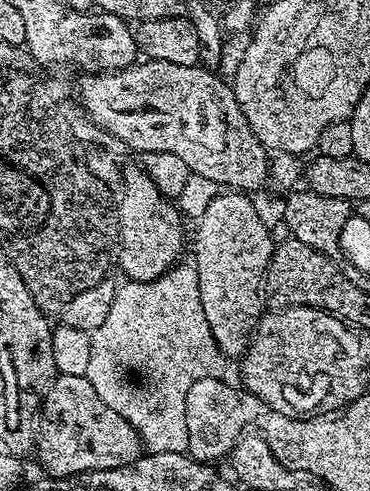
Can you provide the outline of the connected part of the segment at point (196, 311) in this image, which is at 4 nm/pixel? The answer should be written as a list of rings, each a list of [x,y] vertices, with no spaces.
[[[182,260],[151,282],[126,280],[123,283],[118,286],[112,300],[112,309],[109,310],[104,324],[100,324],[100,328],[91,335],[90,363],[85,377],[109,407],[119,412],[120,416],[137,429],[143,447],[149,453],[185,453],[188,442],[188,390],[204,373],[218,371],[216,369],[222,360],[202,307],[198,267],[193,261]]]

